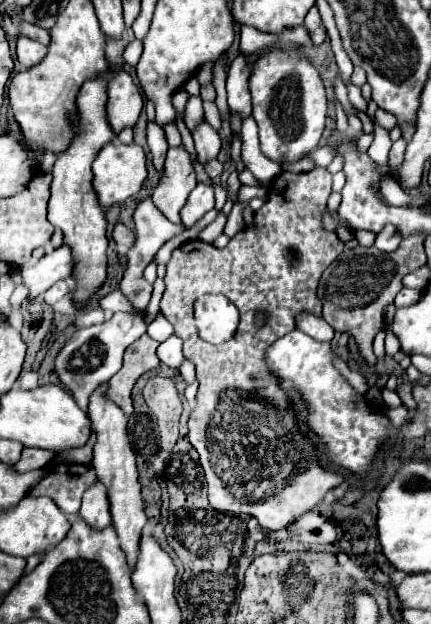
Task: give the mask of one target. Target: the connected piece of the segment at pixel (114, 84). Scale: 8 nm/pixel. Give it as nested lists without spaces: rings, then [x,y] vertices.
[[[123,69],[113,73],[113,77],[107,83],[107,121],[117,135],[125,127],[135,127],[139,113],[143,109],[143,95],[135,87],[129,73]]]

